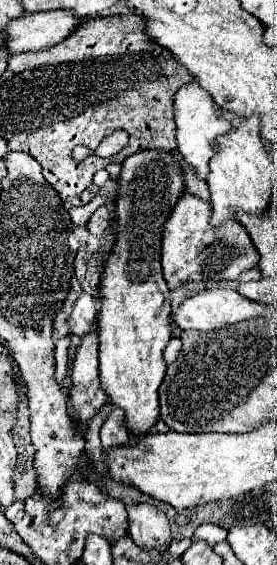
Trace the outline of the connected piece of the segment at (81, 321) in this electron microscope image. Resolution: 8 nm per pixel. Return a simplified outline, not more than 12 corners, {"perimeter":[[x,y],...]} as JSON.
{"perimeter":[[81,292],[67,320],[71,334],[87,334],[97,300]]}

